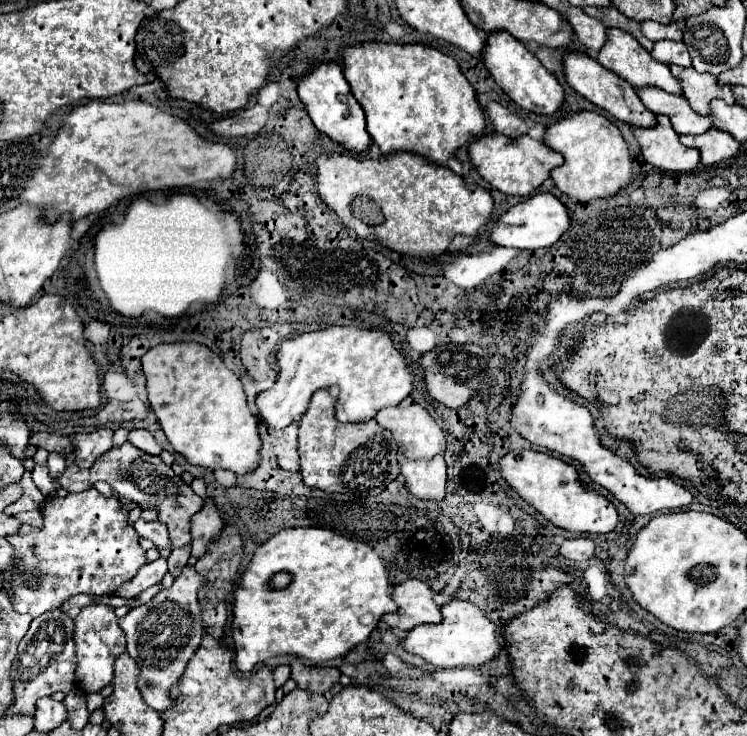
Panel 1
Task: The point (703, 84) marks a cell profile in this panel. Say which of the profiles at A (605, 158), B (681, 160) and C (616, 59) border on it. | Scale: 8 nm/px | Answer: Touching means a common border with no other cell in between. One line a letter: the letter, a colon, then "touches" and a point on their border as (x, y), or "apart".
A: apart
B: apart
C: touches (677, 79)

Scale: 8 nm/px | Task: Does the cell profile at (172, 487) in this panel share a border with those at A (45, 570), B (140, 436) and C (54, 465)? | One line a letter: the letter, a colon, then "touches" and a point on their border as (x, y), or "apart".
A: touches (81, 491)
B: touches (141, 449)
C: touches (61, 473)

